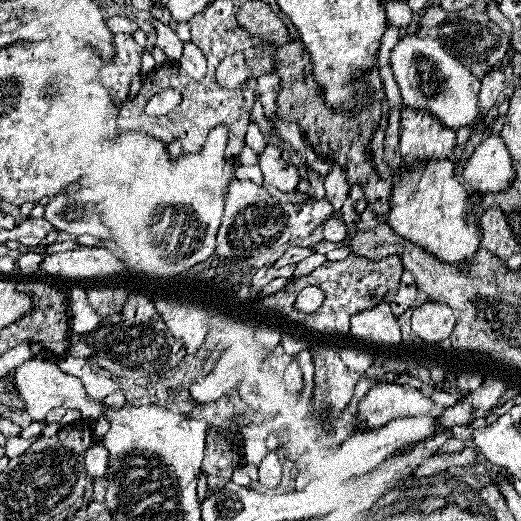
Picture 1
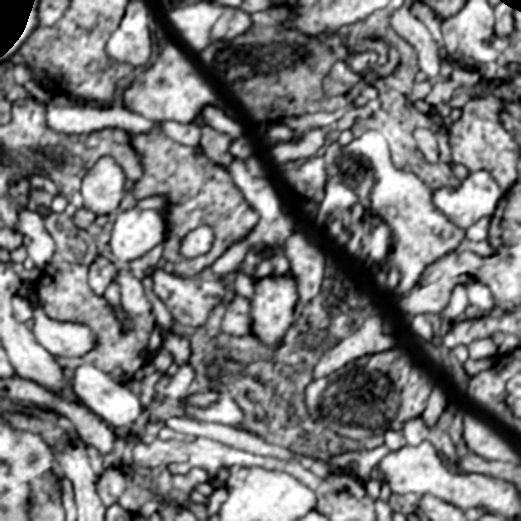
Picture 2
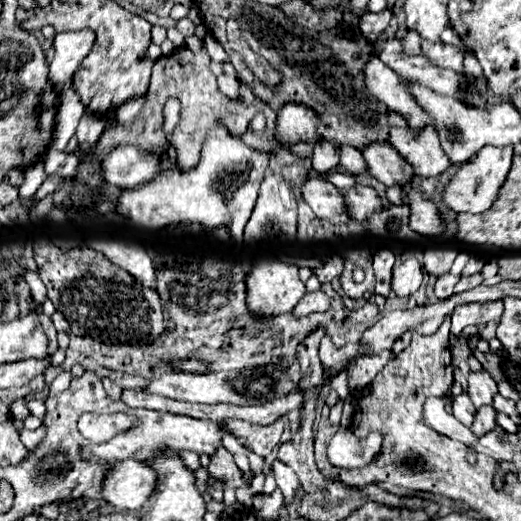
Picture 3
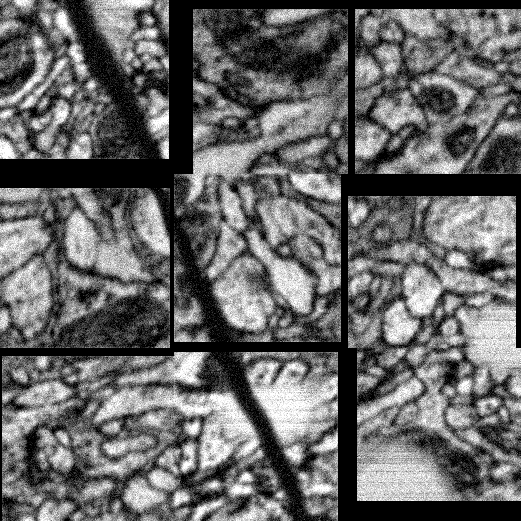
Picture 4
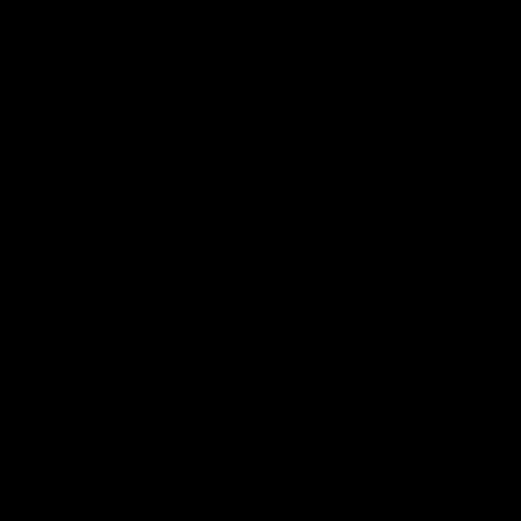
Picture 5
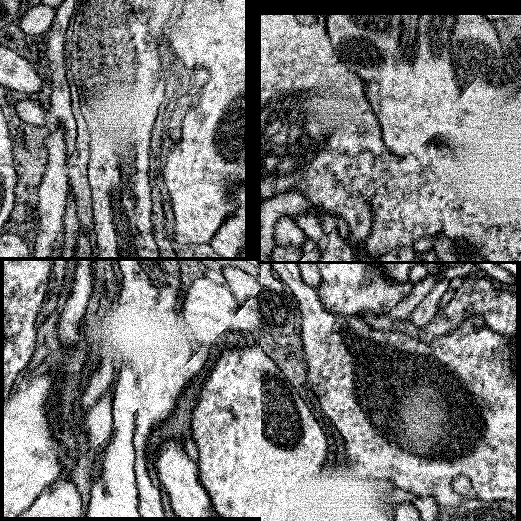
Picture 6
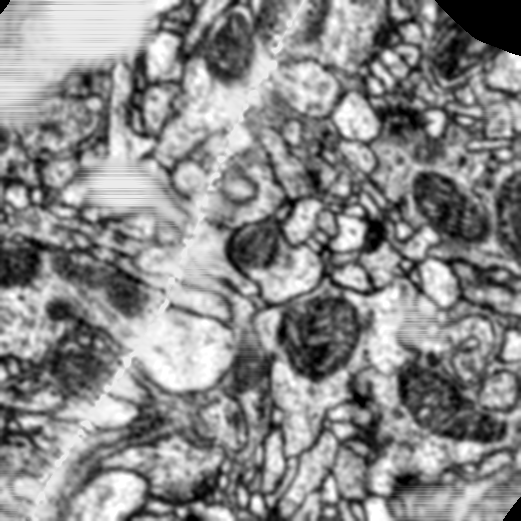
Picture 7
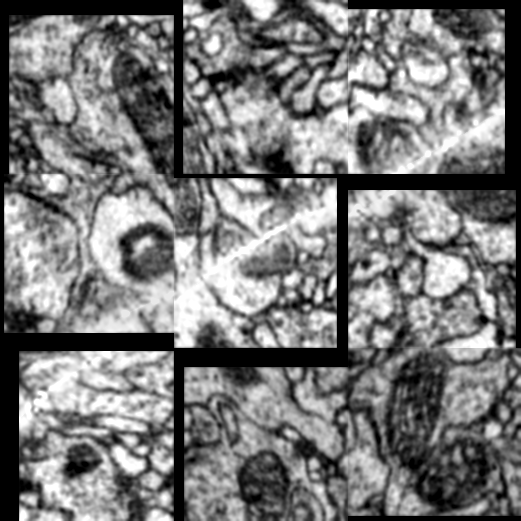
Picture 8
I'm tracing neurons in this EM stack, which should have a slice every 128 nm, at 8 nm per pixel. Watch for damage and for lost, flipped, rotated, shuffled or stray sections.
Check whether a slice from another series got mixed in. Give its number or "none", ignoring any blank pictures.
6

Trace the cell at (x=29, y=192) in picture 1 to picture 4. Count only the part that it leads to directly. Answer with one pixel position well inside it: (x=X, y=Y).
(x=19, y=50)

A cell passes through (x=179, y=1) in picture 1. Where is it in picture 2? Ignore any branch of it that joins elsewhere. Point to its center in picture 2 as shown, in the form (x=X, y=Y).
(x=428, y=59)

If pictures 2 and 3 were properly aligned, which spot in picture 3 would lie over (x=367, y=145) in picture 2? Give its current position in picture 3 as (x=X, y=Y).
(x=226, y=140)

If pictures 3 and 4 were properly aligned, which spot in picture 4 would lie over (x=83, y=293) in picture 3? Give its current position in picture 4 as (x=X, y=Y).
(x=98, y=331)

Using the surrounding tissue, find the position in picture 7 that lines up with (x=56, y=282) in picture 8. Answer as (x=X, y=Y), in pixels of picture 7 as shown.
(x=191, y=440)

